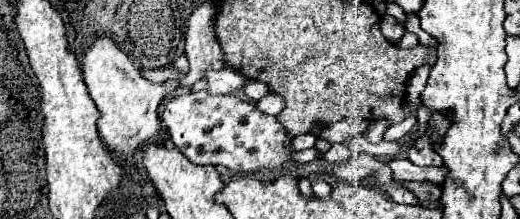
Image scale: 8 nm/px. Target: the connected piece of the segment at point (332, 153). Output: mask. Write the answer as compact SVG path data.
M332 144L332 148L324 154L324 162L328 164L340 164L344 160L350 160L350 150L344 144Z

